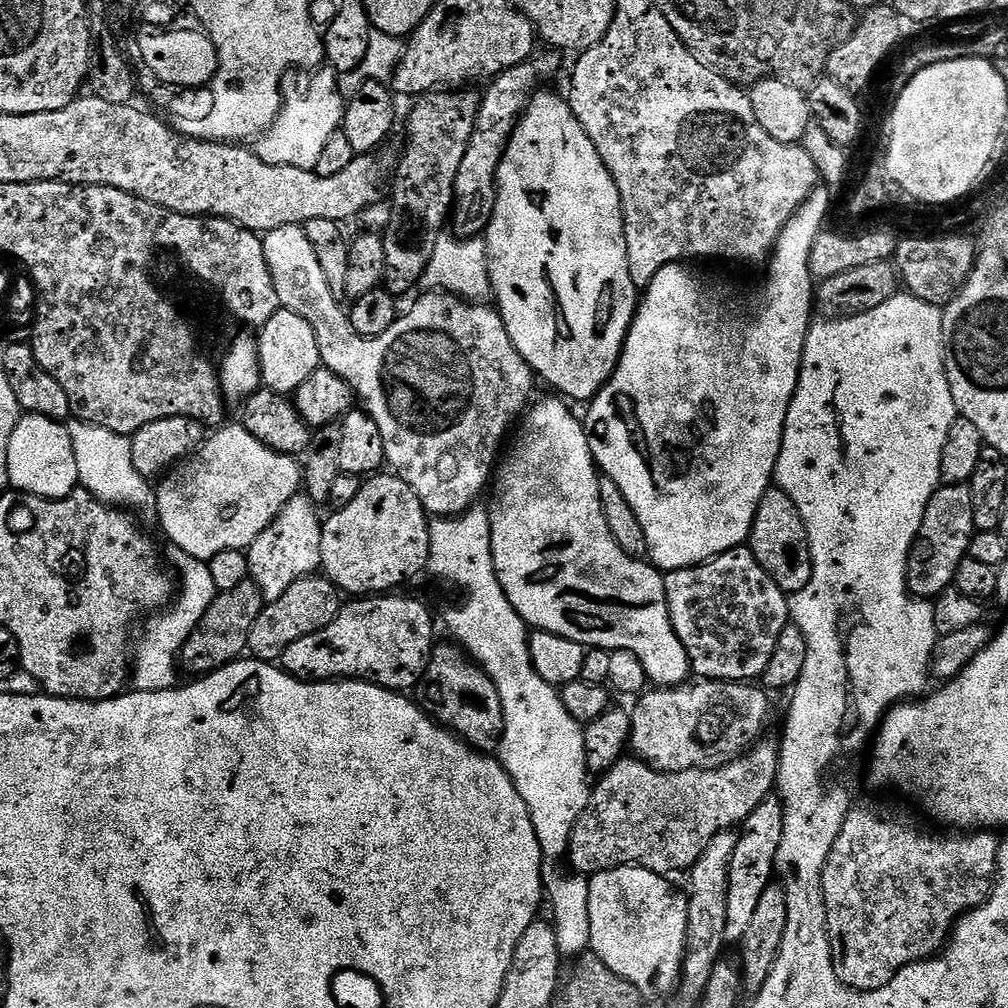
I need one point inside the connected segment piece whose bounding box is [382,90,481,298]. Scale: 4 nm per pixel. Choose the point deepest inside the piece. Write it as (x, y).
(439, 127)

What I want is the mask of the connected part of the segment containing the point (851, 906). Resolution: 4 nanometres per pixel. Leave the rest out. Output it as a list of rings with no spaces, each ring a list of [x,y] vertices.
[[[853,806],[848,809],[848,817],[842,822],[842,830],[838,834],[838,842],[830,850],[830,858],[822,874],[822,894],[826,906],[826,922],[828,923],[828,941],[832,947],[832,965],[834,974],[847,988],[856,988],[860,992],[873,992],[886,986],[899,974],[903,968],[910,966],[916,960],[929,959],[943,949],[948,943],[952,929],[957,920],[966,912],[973,912],[988,901],[988,895],[998,879],[998,865],[996,859],[1000,853],[1001,841],[995,840],[993,833],[988,830],[972,830],[967,834],[952,834],[956,836],[935,836],[932,832],[923,832],[915,828],[904,816],[891,816],[880,808],[859,808]]]

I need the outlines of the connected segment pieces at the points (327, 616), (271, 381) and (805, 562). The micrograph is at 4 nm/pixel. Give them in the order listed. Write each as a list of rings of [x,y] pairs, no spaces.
[[[313,574],[294,582],[282,598],[267,601],[258,614],[254,626],[250,626],[250,638],[248,639],[248,652],[251,659],[265,662],[279,661],[280,655],[286,650],[286,646],[298,642],[298,638],[306,638],[306,634],[314,634],[322,631],[334,618],[338,618],[342,607],[342,593],[327,576]]]
[[[280,309],[275,312],[261,329],[258,343],[261,383],[274,393],[293,395],[298,386],[306,382],[314,370],[322,366],[321,351],[318,350],[318,340],[313,327],[293,311]]]
[[[778,486],[770,487],[762,494],[762,502],[758,502],[758,514],[754,514],[752,533],[746,541],[751,548],[758,566],[778,582],[785,594],[802,590],[810,582],[812,573],[812,543],[808,540],[806,526],[802,522],[802,514],[798,514],[798,506]]]

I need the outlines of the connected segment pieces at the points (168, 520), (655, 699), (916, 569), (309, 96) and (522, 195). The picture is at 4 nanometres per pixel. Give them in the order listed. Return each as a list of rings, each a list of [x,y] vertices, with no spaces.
[[[231,422],[225,423],[223,426],[217,427],[216,432],[207,437],[204,443],[192,453],[191,456],[180,461],[175,465],[159,481],[158,487],[155,489],[156,493],[156,511],[155,515],[160,516],[160,524],[164,527],[164,532],[168,535],[169,545],[172,548],[181,548],[188,556],[193,556],[195,560],[203,560],[207,562],[210,558],[214,558],[214,554],[222,554],[222,550],[247,550],[253,542],[258,538],[258,534],[262,534],[262,530],[266,530],[266,526],[270,526],[274,522],[274,518],[284,509],[286,502],[290,502],[290,498],[297,495],[302,488],[302,464],[297,457],[283,456],[281,452],[270,450],[270,446],[262,446],[262,442],[258,442],[250,430],[246,430],[243,423]]]
[[[722,680],[692,683],[645,691],[631,709],[631,751],[659,772],[721,768],[757,743],[772,720],[770,696],[763,687]]]
[[[946,484],[936,489],[926,506],[926,514],[922,518],[922,526],[916,535],[917,541],[908,553],[908,591],[921,600],[935,601],[946,589],[956,583],[958,566],[968,555],[968,547],[972,537],[977,533],[974,526],[974,502],[970,499],[967,484]]]
[[[321,66],[311,73],[303,84],[299,75],[285,76],[282,85],[282,103],[275,122],[255,141],[254,151],[262,162],[270,166],[294,166],[314,170],[330,134],[341,131],[344,123],[346,98],[340,93],[340,82],[335,69]]]
[[[540,90],[529,99],[528,107],[516,123],[516,129],[512,132],[502,162],[498,166],[494,214],[482,239],[488,245],[488,277],[492,283],[494,304],[506,326],[506,334],[510,334],[510,342],[514,342],[518,354],[522,354],[522,358],[543,383],[545,380],[550,387],[557,388],[561,392],[557,392],[561,397],[569,401],[591,401],[612,377],[612,371],[620,360],[621,352],[624,351],[624,340],[628,336],[632,318],[636,315],[638,307],[638,290],[630,278],[630,262],[626,258],[628,243],[624,233],[624,211],[620,201],[620,191],[606,162],[602,162],[594,142],[590,142],[586,130],[582,130],[582,122],[578,122],[563,95],[555,96],[552,92]]]

